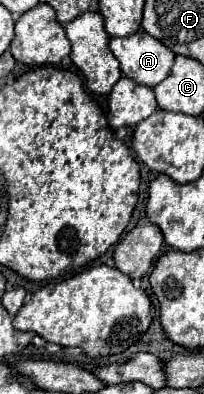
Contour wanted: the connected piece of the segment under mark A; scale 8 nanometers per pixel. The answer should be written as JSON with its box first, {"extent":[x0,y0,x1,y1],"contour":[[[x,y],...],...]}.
{"extent":[110,31,174,87],"contour":[[[136,31],[130,37],[112,37],[110,51],[120,61],[120,69],[126,77],[148,87],[156,87],[166,79],[174,63],[172,51],[146,31]]]}

